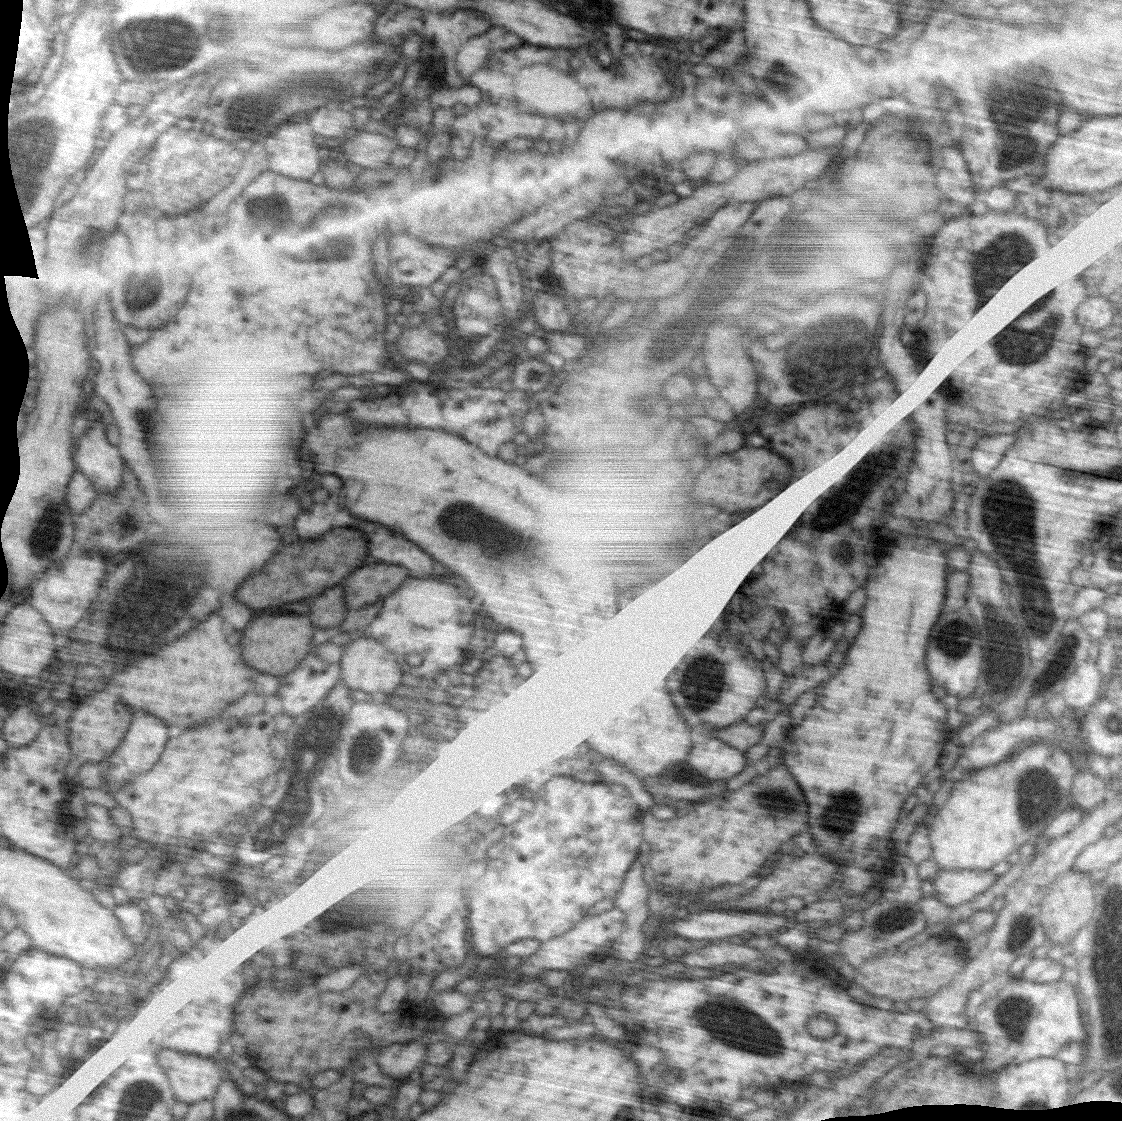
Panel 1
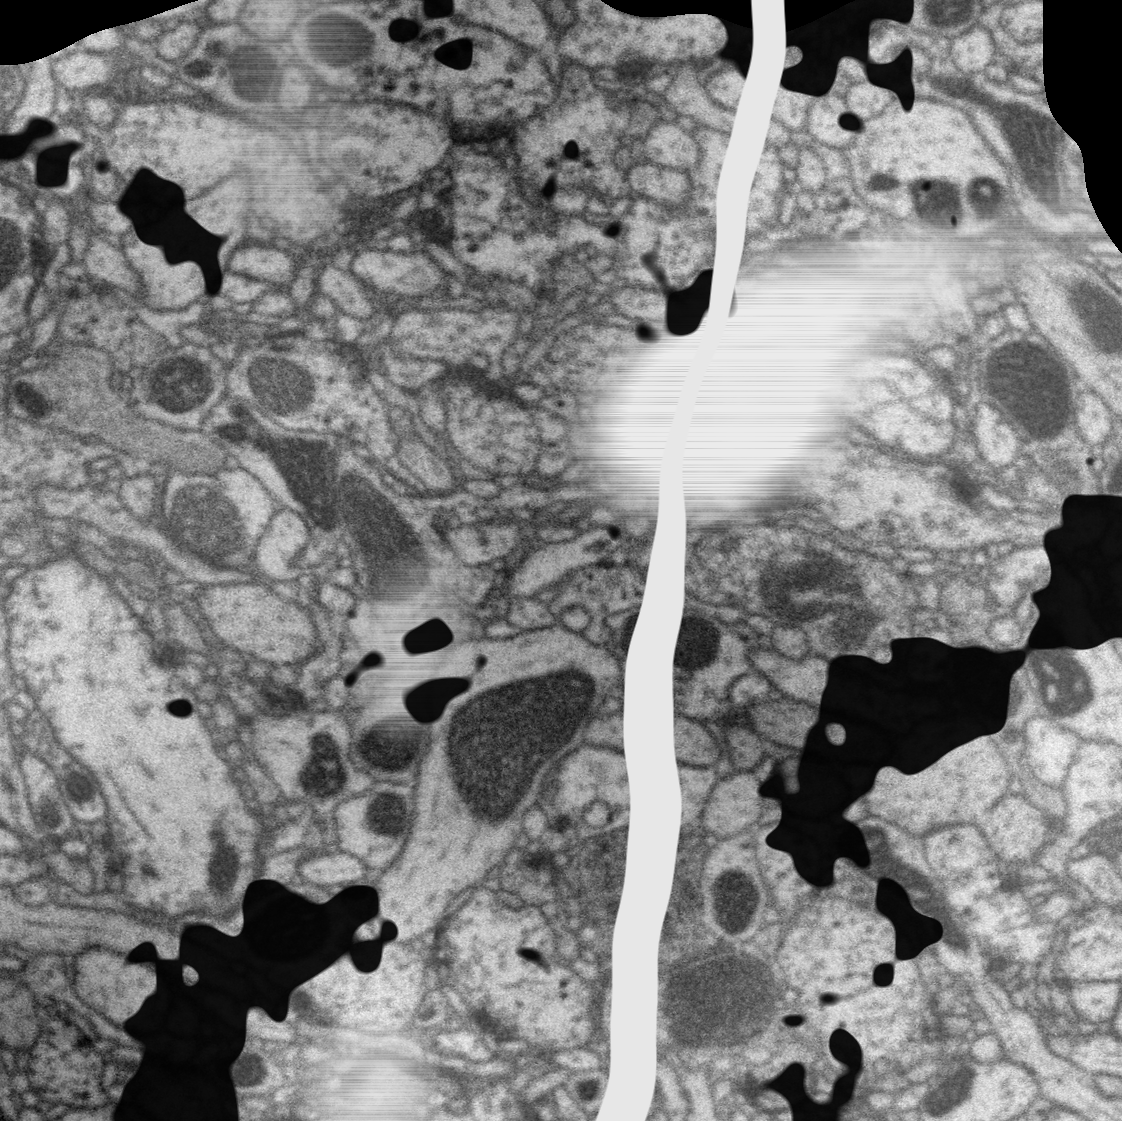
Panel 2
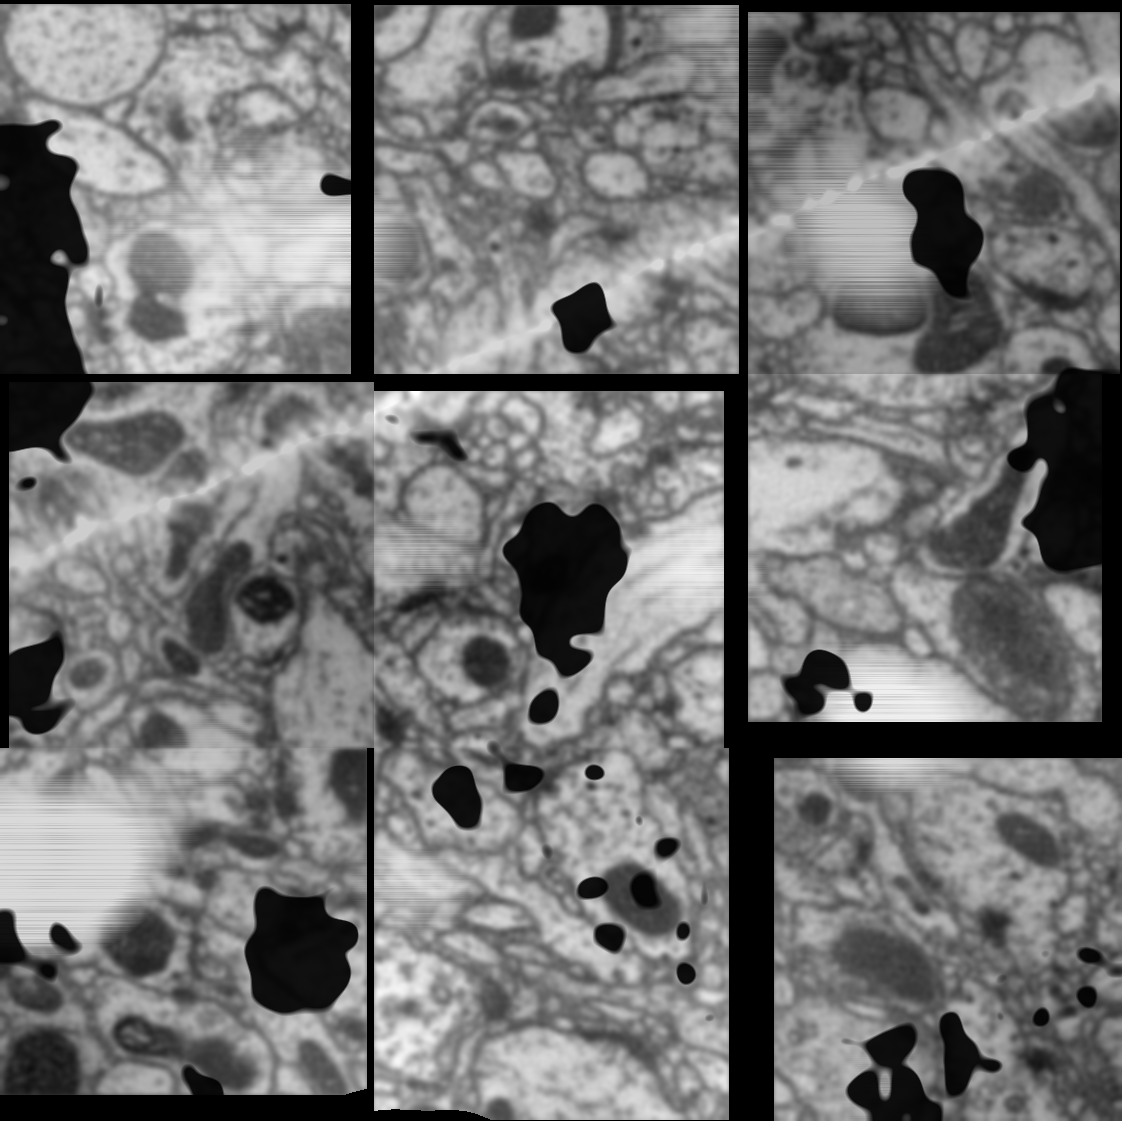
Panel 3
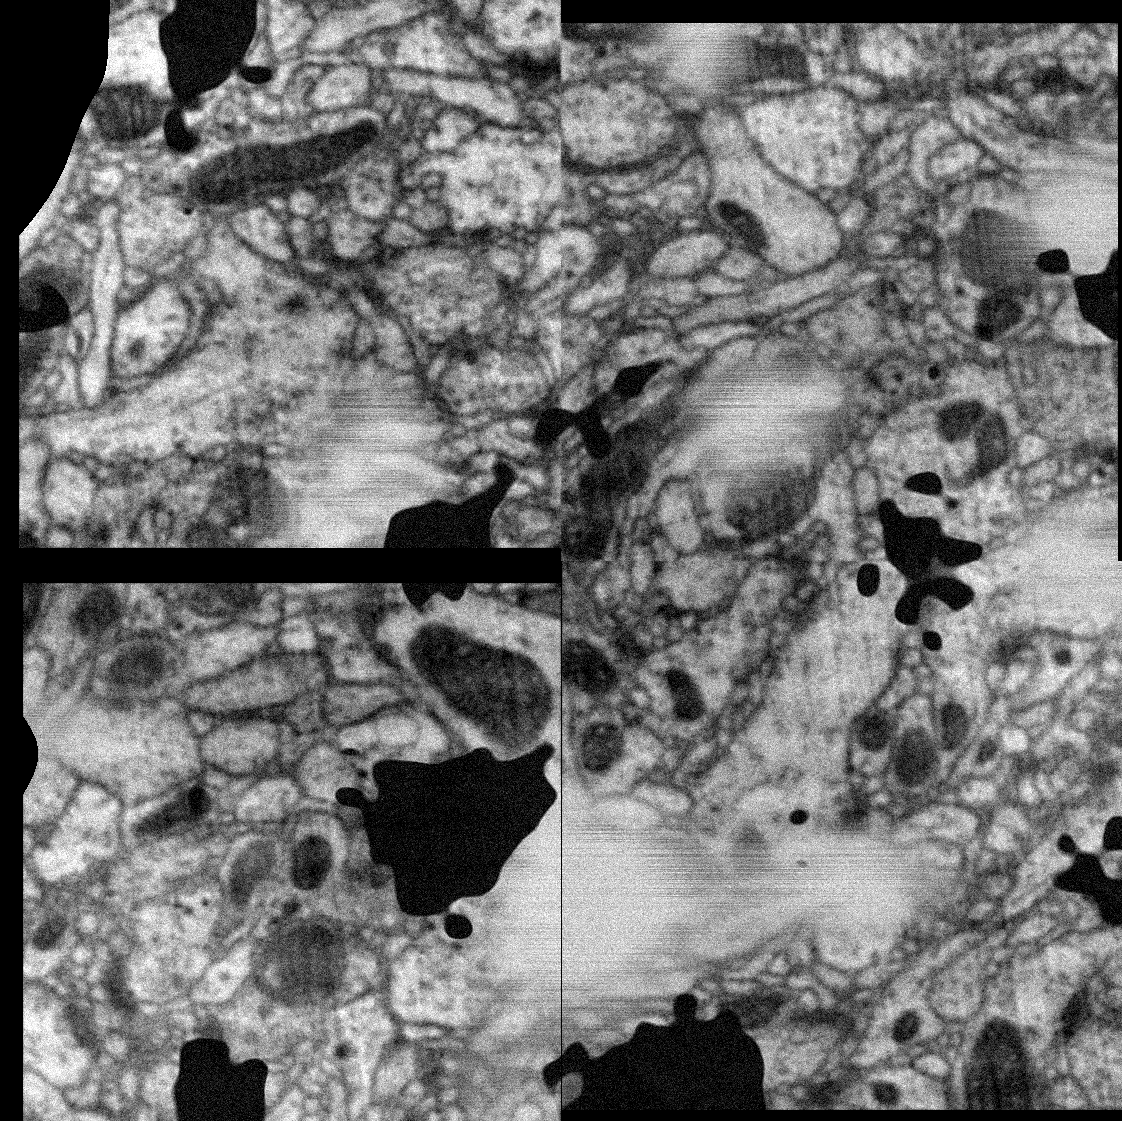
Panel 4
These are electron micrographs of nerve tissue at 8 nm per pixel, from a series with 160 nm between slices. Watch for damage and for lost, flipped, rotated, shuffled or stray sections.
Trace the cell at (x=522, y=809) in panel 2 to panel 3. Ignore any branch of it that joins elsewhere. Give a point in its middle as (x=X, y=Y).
(x=644, y=585)

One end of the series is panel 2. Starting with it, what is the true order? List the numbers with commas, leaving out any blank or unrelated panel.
2, 4, 1, 3

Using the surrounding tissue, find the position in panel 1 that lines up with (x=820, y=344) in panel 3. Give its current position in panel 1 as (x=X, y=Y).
(x=376, y=283)

